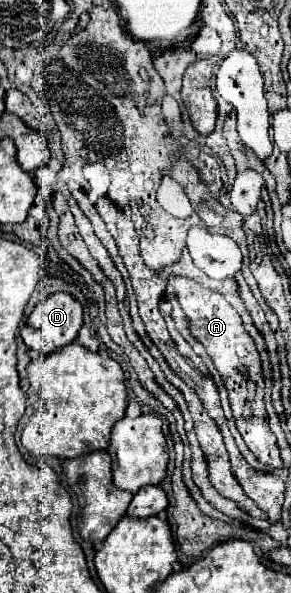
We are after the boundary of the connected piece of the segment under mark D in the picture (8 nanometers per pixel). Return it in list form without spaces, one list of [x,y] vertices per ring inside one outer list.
[[[54,293],[36,305],[32,315],[28,317],[28,323],[32,329],[22,329],[22,339],[28,345],[28,349],[38,351],[40,355],[50,355],[54,351],[62,349],[64,345],[70,345],[76,339],[76,335],[84,323],[82,305],[68,293]]]

